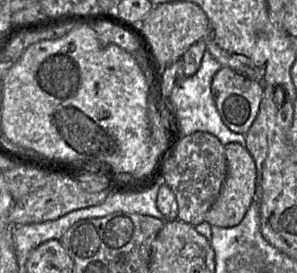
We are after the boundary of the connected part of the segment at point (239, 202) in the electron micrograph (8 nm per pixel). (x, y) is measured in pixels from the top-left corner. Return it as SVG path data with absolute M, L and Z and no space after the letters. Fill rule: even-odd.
M239 143L225 145L225 155L227 175L217 199L205 215L205 222L211 226L229 228L238 225L243 220L254 200L257 170L250 152Z

